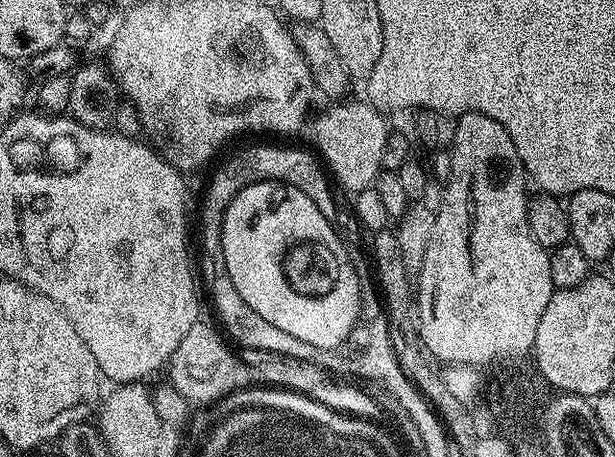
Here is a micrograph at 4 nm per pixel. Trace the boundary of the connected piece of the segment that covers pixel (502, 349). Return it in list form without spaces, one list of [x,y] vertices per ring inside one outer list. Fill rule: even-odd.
[[[468,111],[466,115],[456,116],[457,128],[453,131],[453,145],[451,145],[451,171],[448,178],[444,180],[445,192],[441,195],[441,204],[437,207],[437,215],[432,216],[432,227],[429,230],[429,238],[424,250],[420,252],[421,257],[421,280],[415,283],[418,297],[419,311],[423,313],[425,322],[425,339],[433,347],[433,351],[452,359],[464,359],[472,362],[494,359],[494,356],[510,356],[516,360],[520,355],[529,355],[533,349],[533,342],[539,329],[539,317],[543,317],[543,309],[547,309],[547,301],[551,301],[554,293],[554,285],[551,281],[551,263],[549,251],[540,247],[527,225],[527,194],[525,195],[525,183],[527,176],[525,166],[521,164],[519,153],[511,141],[511,137],[499,121],[487,117],[483,113]]]

